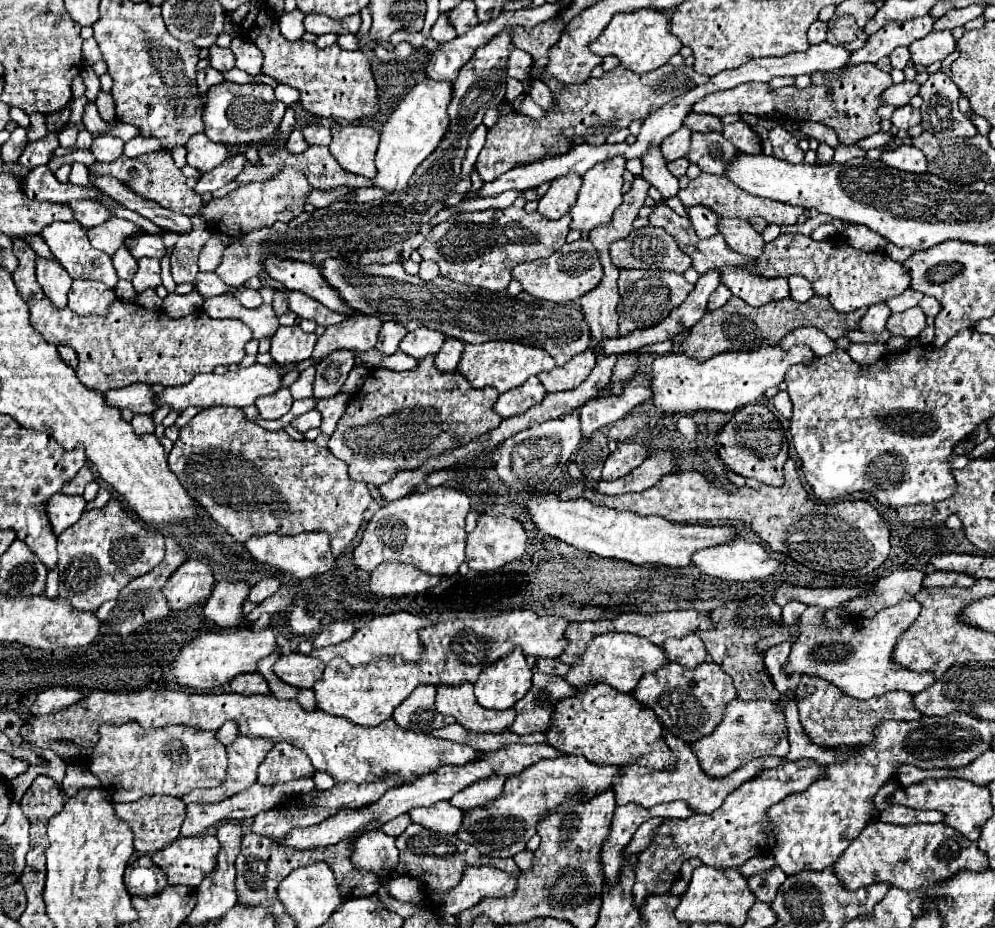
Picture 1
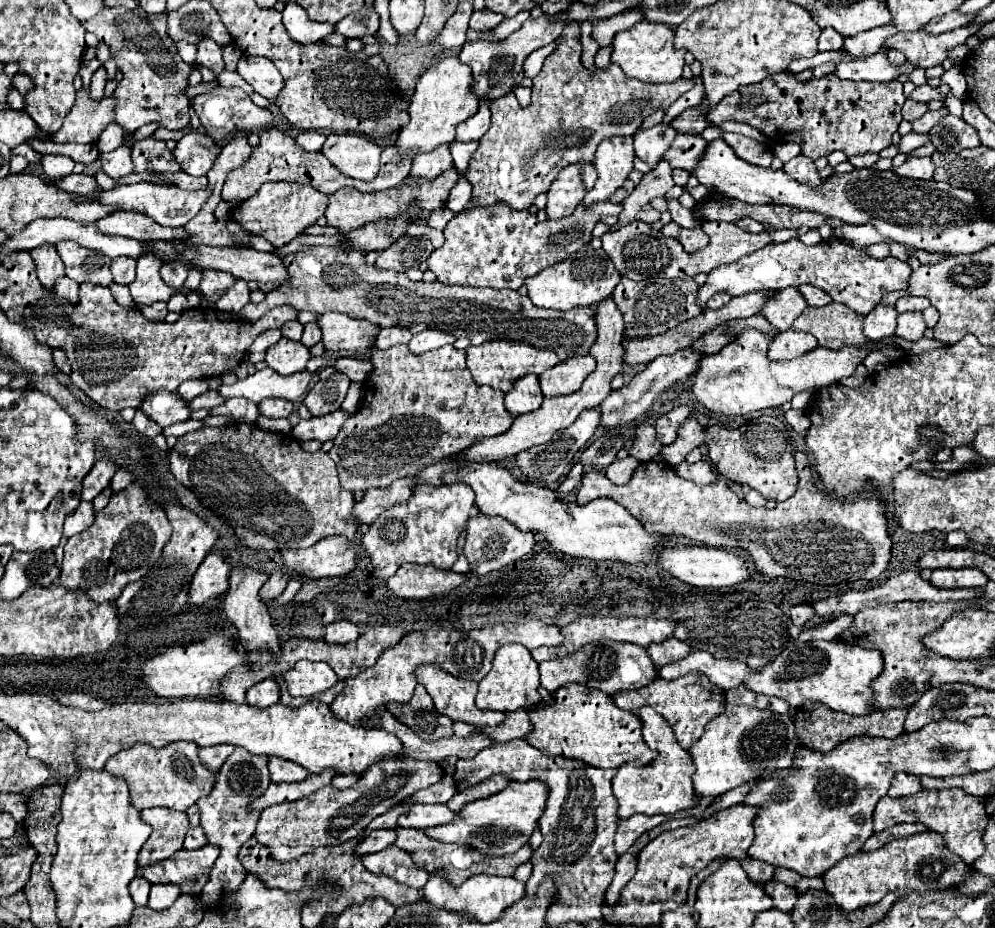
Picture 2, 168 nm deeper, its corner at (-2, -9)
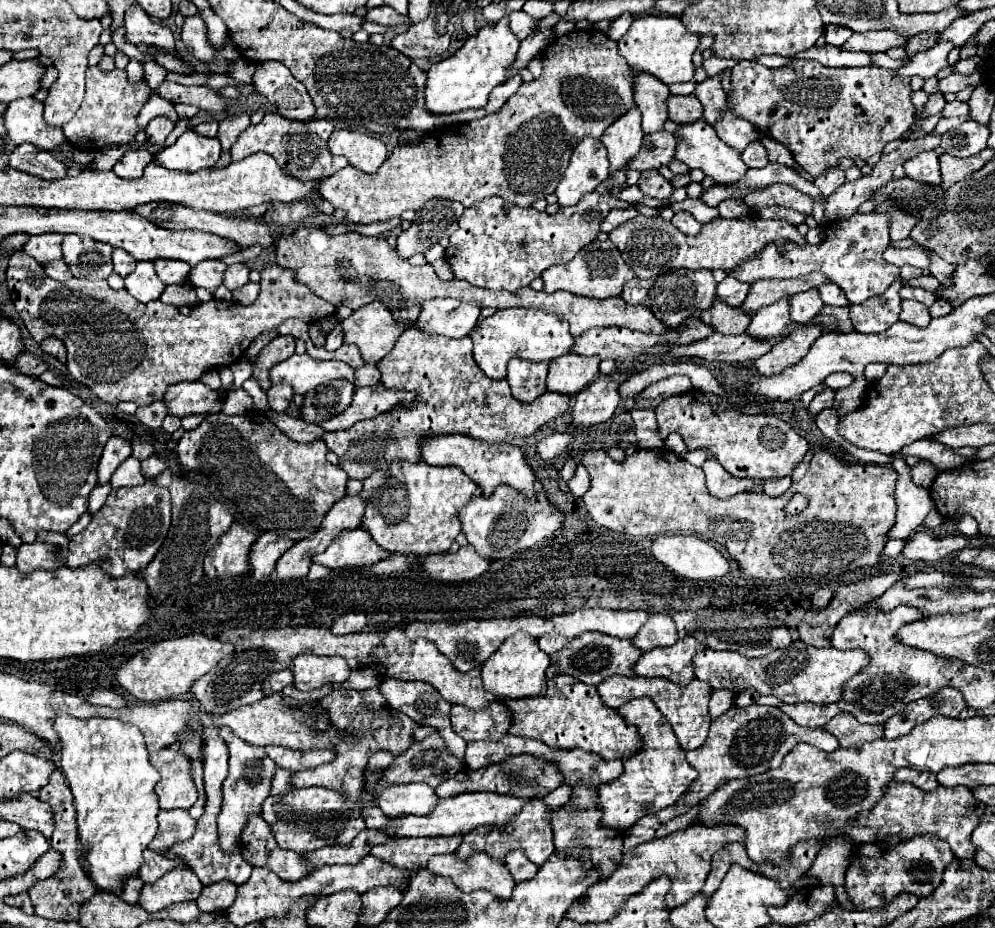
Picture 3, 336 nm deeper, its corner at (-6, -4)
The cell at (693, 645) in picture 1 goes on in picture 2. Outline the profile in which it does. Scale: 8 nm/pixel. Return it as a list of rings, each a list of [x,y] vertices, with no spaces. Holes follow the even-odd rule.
[[[672,637],[672,639],[666,639],[666,641],[660,643],[660,645],[648,647],[646,651],[648,651],[648,655],[652,657],[652,661],[654,661],[656,667],[664,667],[664,665],[668,665],[668,663],[676,663],[676,661],[688,657],[688,655],[692,653],[692,647],[690,647],[688,643]]]

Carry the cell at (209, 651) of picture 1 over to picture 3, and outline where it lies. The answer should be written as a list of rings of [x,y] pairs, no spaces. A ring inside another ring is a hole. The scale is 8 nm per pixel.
[[[188,634],[184,638],[162,640],[138,654],[134,654],[128,662],[124,662],[116,672],[116,682],[124,686],[134,698],[142,702],[160,702],[172,700],[174,696],[190,692],[190,686],[196,678],[216,666],[218,660],[232,654],[230,642],[220,642],[216,638],[208,638],[204,634]]]

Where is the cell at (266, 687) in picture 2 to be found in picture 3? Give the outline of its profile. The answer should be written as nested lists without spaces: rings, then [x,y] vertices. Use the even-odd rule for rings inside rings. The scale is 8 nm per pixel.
[[[286,668],[286,670],[274,672],[272,676],[268,676],[266,682],[262,684],[262,688],[264,688],[264,692],[270,696],[270,694],[274,694],[274,692],[280,692],[284,686],[288,686],[288,684],[292,684],[292,682],[294,682],[294,674],[292,674],[290,668]]]

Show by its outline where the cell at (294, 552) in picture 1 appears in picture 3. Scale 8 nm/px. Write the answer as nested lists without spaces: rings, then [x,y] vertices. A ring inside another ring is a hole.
[[[356,528],[340,534],[340,538],[336,538],[322,554],[318,554],[314,562],[328,568],[348,568],[372,566],[388,556],[392,556],[392,552],[378,546],[364,528]]]

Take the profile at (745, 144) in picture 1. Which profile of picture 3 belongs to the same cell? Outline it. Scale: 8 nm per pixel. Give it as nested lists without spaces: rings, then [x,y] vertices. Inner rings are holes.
[[[754,140],[746,146],[746,150],[742,152],[742,160],[748,168],[764,168],[768,164],[768,158],[766,158],[766,148]]]

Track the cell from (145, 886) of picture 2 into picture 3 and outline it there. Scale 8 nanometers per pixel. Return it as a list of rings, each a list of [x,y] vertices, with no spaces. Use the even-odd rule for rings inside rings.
[[[138,876],[128,878],[128,880],[124,882],[124,886],[122,886],[120,898],[124,898],[124,902],[128,902],[128,904],[136,904],[136,898],[140,896],[140,886],[142,886],[142,884],[144,884],[144,882],[140,882]]]

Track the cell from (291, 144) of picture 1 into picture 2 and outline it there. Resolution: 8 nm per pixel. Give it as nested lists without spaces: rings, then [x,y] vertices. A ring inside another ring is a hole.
[[[302,131],[296,137],[296,143],[300,143],[300,147],[304,151],[322,151],[324,141],[326,141],[326,135],[318,133],[318,131]]]

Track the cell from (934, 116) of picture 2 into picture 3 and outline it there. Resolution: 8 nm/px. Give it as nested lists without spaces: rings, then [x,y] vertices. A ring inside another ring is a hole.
[[[954,100],[954,102],[948,102],[946,108],[942,110],[942,114],[948,118],[948,116],[966,116],[970,114],[970,106],[968,102],[960,102],[960,100]]]

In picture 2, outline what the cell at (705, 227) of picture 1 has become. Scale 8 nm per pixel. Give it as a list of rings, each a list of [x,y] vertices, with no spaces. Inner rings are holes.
[[[670,199],[670,201],[668,201],[668,211],[670,211],[672,219],[674,219],[680,227],[684,227],[684,229],[696,229],[696,227],[702,225],[702,223],[694,217],[694,213],[692,213],[690,209],[686,209],[686,207],[682,207],[682,205],[678,203],[678,199]]]

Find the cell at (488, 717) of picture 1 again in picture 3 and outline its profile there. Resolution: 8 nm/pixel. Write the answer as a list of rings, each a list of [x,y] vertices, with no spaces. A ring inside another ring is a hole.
[[[396,626],[388,628],[384,640],[374,648],[372,662],[382,676],[390,674],[398,680],[424,680],[424,682],[432,684],[442,694],[442,698],[446,698],[452,704],[462,704],[472,710],[480,710],[496,700],[496,696],[492,692],[484,690],[480,668],[462,674],[450,664],[450,660],[444,654],[440,654],[436,650],[436,646],[430,640],[426,640],[426,638],[410,640],[404,636],[404,630],[396,628]]]

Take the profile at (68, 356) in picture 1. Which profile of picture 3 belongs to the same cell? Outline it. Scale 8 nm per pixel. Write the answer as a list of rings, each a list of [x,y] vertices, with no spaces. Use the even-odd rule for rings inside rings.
[[[54,336],[46,338],[44,342],[40,342],[40,348],[42,348],[46,354],[56,356],[62,364],[66,364],[66,346],[64,346],[58,338],[54,338]]]

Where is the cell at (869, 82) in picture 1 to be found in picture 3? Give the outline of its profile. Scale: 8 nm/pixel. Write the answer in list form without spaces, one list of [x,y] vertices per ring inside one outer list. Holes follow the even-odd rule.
[[[742,60],[732,68],[732,96],[730,104],[734,114],[748,120],[768,138],[784,144],[796,158],[796,162],[810,174],[820,176],[828,168],[836,168],[840,158],[862,158],[868,160],[880,154],[882,148],[900,138],[912,126],[912,88],[910,78],[902,78],[896,70],[886,70],[878,66],[868,68],[828,68],[816,60],[792,60],[780,68],[766,68],[752,60]]]

